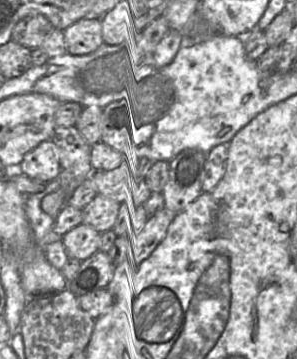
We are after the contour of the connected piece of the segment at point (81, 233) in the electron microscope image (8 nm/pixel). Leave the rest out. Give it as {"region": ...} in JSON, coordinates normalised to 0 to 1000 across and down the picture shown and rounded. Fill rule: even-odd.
{"region":[[[273,624],[205,660],[232,719],[286,724],[333,699],[337,646]]]}

